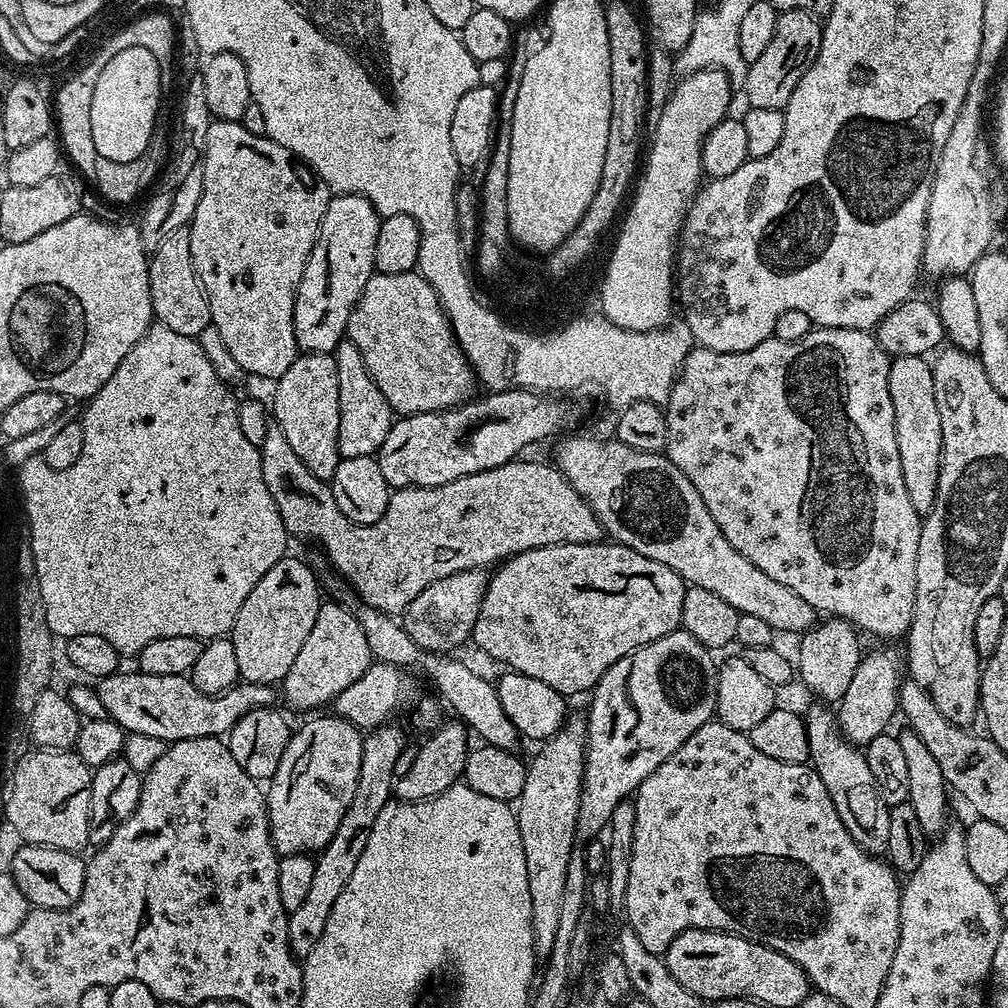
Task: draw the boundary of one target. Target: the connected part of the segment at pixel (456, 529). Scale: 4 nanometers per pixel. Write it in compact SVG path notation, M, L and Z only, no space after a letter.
M269 422L266 426L264 441L258 447L260 449L260 461L262 462L262 478L266 482L266 490L270 490L270 498L274 498L274 506L278 506L278 514L282 514L282 522L289 537L296 539L297 536L300 540L313 540L328 555L333 570L365 600L363 603L367 607L376 608L378 611L389 614L403 613L404 609L410 606L410 602L414 602L414 598L418 598L418 594L422 594L422 590L426 590L426 586L430 586L430 582L438 582L438 578L446 578L446 574L458 574L462 570L470 570L471 568L487 569L488 564L493 563L492 565L495 565L497 562L503 562L509 556L517 556L520 552L526 550L545 548L555 544L599 544L605 535L604 527L598 522L594 510L590 510L590 506L578 494L578 490L574 490L574 486L570 486L570 482L560 473L560 469L551 463L548 463L549 465L539 464L536 460L517 458L508 464L498 466L494 470L463 476L454 482L446 482L442 486L397 488L389 495L386 514L382 514L382 518L378 518L378 522L355 524L350 522L350 518L346 518L346 514L342 514L342 510L338 510L338 502L334 502L331 487L325 481L314 478L314 474L310 474L310 470L306 470L306 466L302 466L302 458L298 458L298 454L294 454L290 442L286 442L286 434L282 434L282 430L275 422Z

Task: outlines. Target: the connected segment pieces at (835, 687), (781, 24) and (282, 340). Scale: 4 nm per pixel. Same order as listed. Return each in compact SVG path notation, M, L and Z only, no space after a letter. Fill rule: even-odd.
M837 616L821 619L799 637L800 653L794 656L798 665L798 680L816 695L817 701L838 702L844 697L862 659L859 638L857 628Z
M786 10L779 13L774 26L774 38L770 38L762 58L748 66L742 89L742 95L748 99L747 107L762 110L784 109L790 102L790 94L794 94L794 86L802 82L802 74L806 74L814 58L818 58L823 33L821 21L806 10Z
M213 119L206 130L204 143L204 177L202 178L202 194L198 198L198 206L194 210L192 219L187 225L190 230L190 258L194 262L196 276L200 279L200 286L204 289L204 296L210 306L212 315L211 327L216 328L228 356L244 372L252 376L261 376L264 380L275 382L286 370L290 370L290 362L294 362L298 355L296 339L294 338L294 298L298 290L298 282L302 282L302 270L306 270L306 262L314 250L314 242L318 238L318 230L322 226L322 218L326 214L326 206L334 193L325 184L317 182L311 175L299 176L294 157L282 146L278 146L267 136L250 134L239 122L234 120Z

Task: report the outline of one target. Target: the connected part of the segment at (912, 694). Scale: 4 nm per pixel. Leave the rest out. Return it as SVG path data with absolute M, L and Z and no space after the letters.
M904 678L900 681L898 712L901 717L904 715L908 719L907 727L914 734L918 734L918 738L922 738L922 742L930 750L931 756L937 760L943 779L956 778L956 774L966 764L978 762L982 750L994 747L988 746L992 740L986 734L975 736L974 733L968 732L972 730L967 727L950 722L944 717L942 710L938 710L938 706L934 706L934 698L930 698L930 694L926 694L926 690L922 686L918 686L918 682L914 682L911 678Z

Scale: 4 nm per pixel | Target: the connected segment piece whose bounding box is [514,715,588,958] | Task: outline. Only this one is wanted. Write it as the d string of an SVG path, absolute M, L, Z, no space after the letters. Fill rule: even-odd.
M569 715L563 726L539 745L540 753L527 761L526 786L515 805L516 825L526 854L526 878L530 882L530 910L532 911L532 945L537 957L547 957L558 934L558 917L562 915L562 886L566 886L566 866L572 849L577 847L576 823L578 806L584 785L584 741L588 735L588 721L583 715Z

